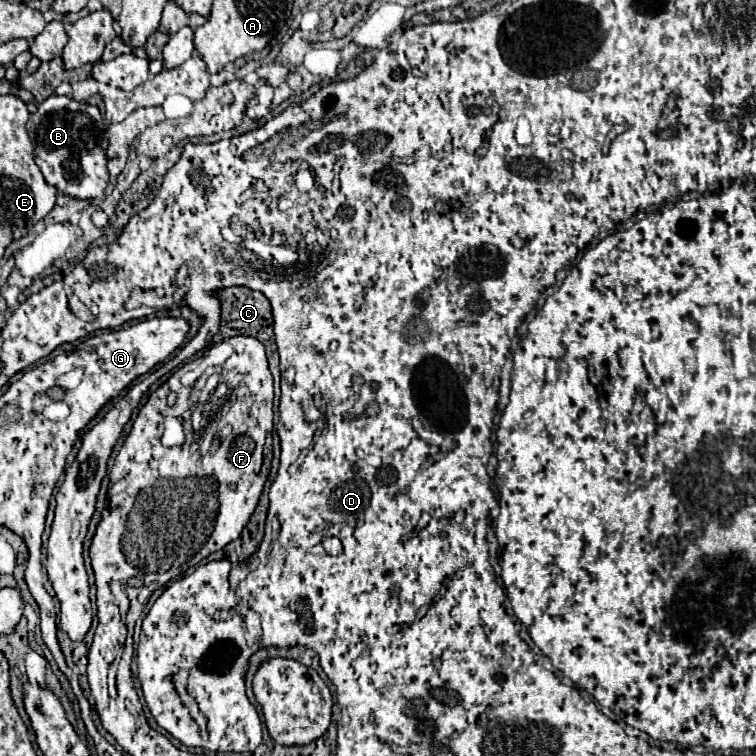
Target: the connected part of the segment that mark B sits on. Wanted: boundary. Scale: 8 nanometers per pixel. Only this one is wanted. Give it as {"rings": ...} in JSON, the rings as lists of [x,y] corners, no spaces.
{"rings":[[[48,96],[28,120],[28,136],[34,144],[34,160],[48,184],[72,198],[102,198],[108,186],[106,148],[108,138],[102,130],[102,116],[96,106],[76,102],[70,96]]]}

